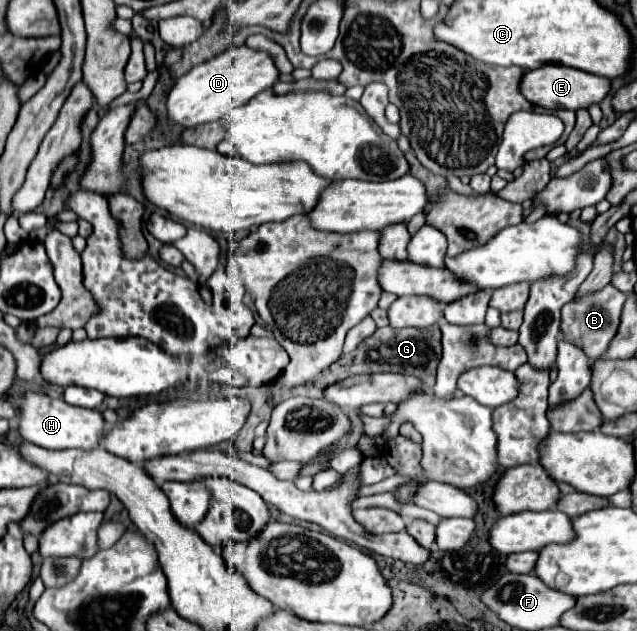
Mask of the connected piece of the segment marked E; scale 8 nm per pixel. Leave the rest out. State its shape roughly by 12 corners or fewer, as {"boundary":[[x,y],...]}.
{"boundary":[[547,63],[519,91],[545,109],[599,103],[609,79]]}

